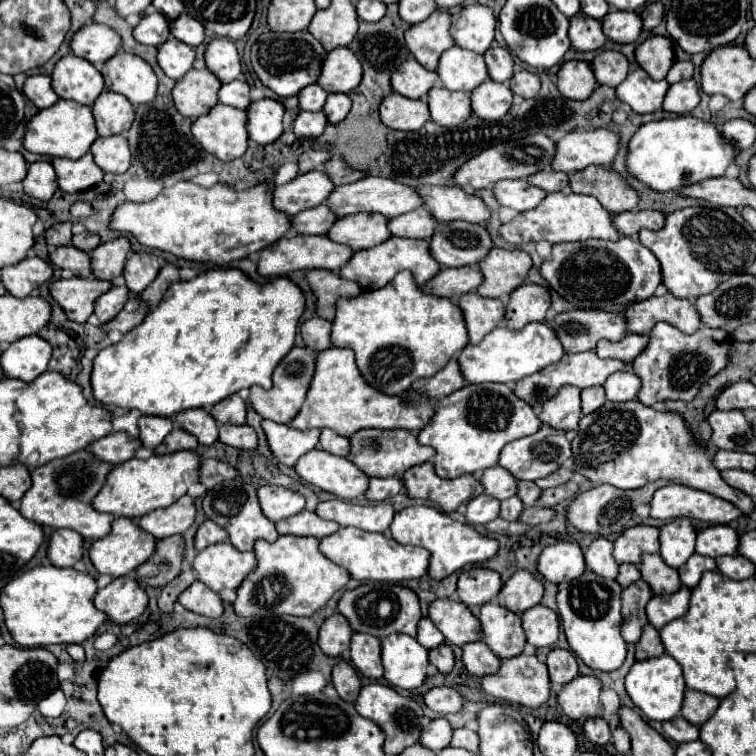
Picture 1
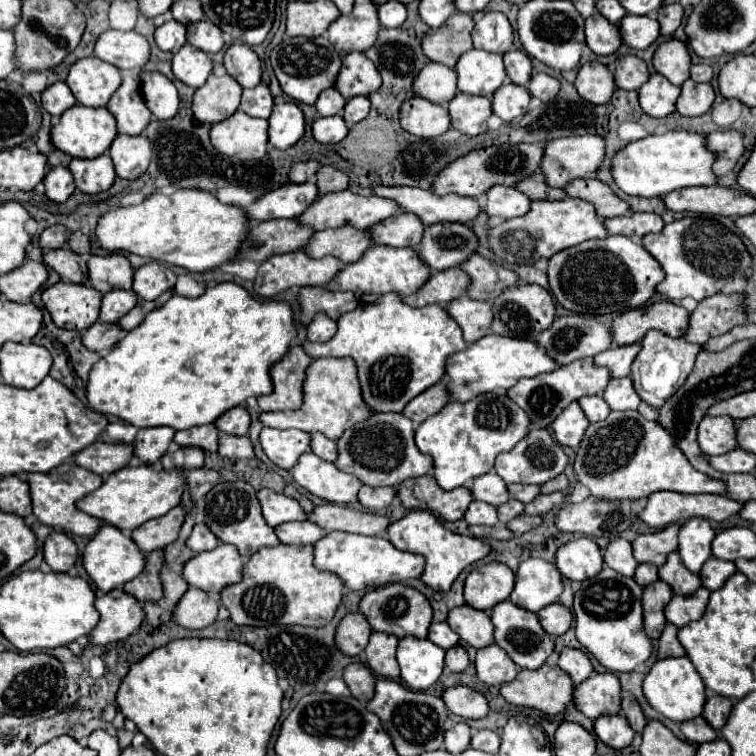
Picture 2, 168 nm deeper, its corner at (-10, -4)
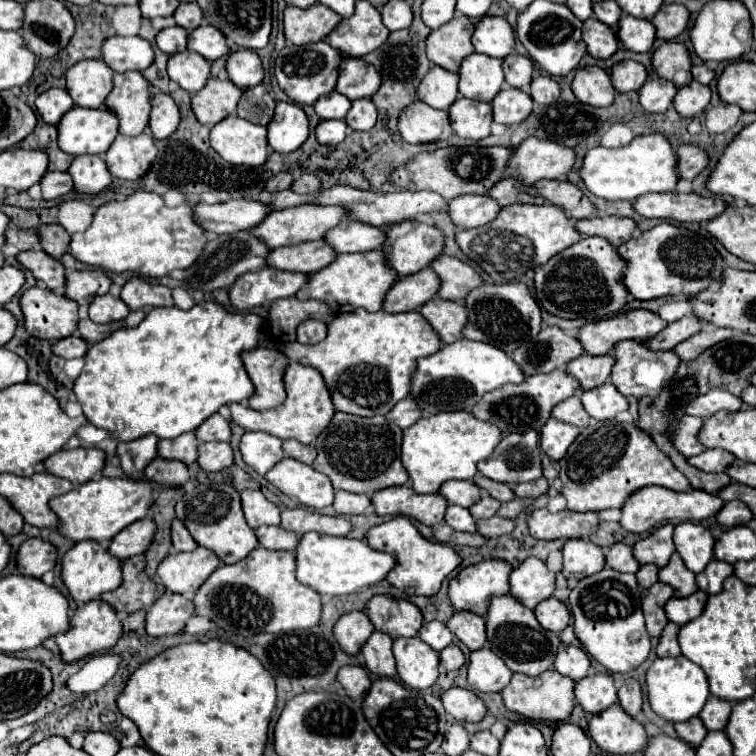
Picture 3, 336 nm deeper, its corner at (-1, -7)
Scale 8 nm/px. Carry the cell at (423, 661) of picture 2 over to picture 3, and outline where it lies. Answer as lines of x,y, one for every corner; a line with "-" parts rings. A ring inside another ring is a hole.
419,636
393,640
393,654
397,662
399,680
413,688
431,688
439,676
439,654

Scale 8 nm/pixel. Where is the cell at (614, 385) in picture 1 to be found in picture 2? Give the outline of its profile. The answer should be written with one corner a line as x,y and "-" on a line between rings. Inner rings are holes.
630,377
610,379
610,383
606,385
606,389
602,393
602,399
606,399
606,403
612,411
638,409
638,405
640,405
640,397
632,387

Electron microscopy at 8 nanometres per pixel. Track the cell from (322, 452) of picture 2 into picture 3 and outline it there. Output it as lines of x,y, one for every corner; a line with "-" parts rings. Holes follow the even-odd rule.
285,440
283,442
283,450
289,458
295,458
295,460
301,460
303,464
313,464
313,460
317,458
317,452
313,446
307,446
307,444
301,444
297,440

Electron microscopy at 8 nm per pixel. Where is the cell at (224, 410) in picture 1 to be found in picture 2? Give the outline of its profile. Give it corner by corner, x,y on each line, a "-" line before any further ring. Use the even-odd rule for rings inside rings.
234,407
234,409
228,409
226,413
222,413
222,417
218,417
214,421
214,425
222,431
222,433
228,433
228,435
246,435
248,433
248,427
250,427
250,413
244,409
244,407

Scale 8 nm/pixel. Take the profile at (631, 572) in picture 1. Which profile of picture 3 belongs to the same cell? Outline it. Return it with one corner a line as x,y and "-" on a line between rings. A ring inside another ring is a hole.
645,564
645,566
641,566
639,570
637,570
637,584
641,586
641,588
649,588
651,584
655,584
657,582
657,572
659,572
659,568
657,566
653,566
653,564

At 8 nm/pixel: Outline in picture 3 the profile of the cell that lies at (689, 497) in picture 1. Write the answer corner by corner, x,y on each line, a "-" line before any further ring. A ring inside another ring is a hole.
649,486
649,488
641,488
641,492
635,492
625,506
621,508
623,518
621,518
621,526
629,532
641,534
641,532
649,532
651,528
655,528
661,522
667,520
691,520
691,522
701,522
707,520
711,516
715,516
721,508
725,506
725,502
721,498
717,498
715,494
709,494
705,490
691,490
691,492
673,492
661,486

